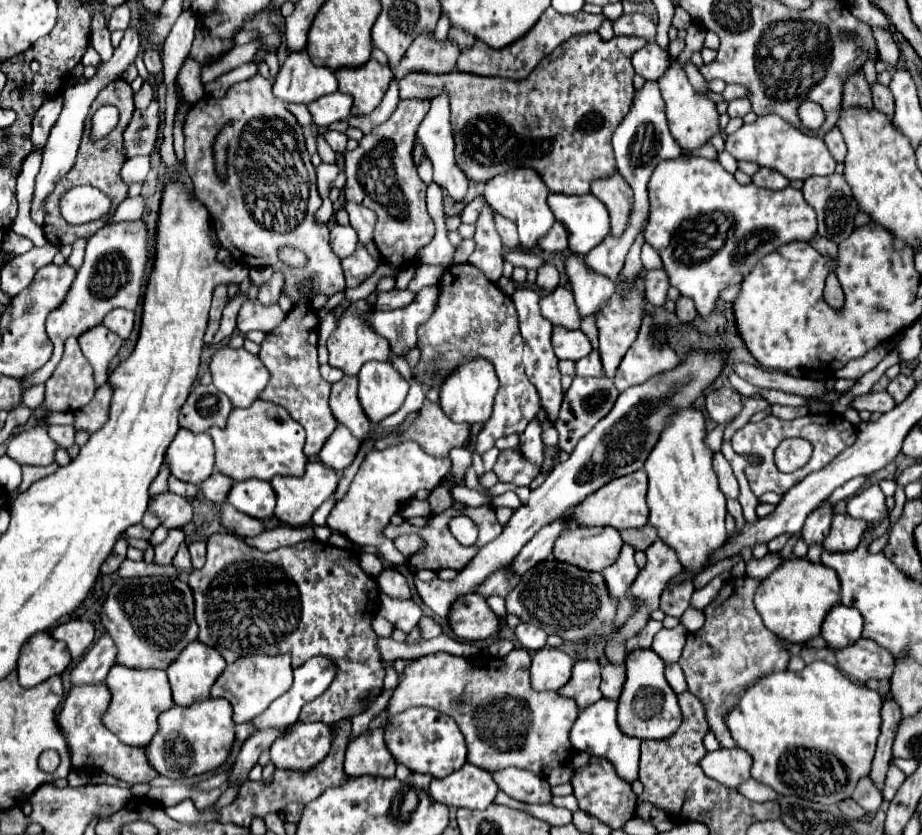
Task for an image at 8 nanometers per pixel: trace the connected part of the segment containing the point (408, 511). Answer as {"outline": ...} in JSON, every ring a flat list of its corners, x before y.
{"outline":[[413,500,413,502,407,503,398,514,400,514,404,519,418,516,428,517,430,515,430,505,427,500]]}

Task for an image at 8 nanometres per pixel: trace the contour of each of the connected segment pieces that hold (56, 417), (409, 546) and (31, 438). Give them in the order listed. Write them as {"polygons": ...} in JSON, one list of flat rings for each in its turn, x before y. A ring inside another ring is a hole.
{"polygons":[[[51,413,45,419,47,425,73,425,73,421,75,421,73,413]],[[401,535,401,537,397,537,395,541,395,547,409,559,409,557,413,557,417,551,421,551,423,547,425,547,425,541,419,537,419,535]],[[33,427,11,437,7,455,25,465,51,465,59,445,47,435,47,427]]]}

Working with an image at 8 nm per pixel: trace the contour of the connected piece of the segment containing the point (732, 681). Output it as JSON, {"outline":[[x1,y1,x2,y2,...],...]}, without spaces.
{"outline":[[733,577,729,579,719,595,703,609,705,625,687,635,685,649,679,657,679,665,687,677,687,689,697,695,707,709,707,719,711,733,717,737,721,747,735,747,729,729,725,727,725,711,737,703,741,691,757,683,765,673,785,671,789,663,789,651,779,643,779,639,765,629,755,605,753,595,761,579,753,577]]}

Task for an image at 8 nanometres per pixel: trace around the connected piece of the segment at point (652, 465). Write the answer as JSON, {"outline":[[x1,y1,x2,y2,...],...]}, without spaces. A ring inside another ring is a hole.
{"outline":[[695,405,677,409,675,413,677,415,665,423,657,447,653,447,645,461,645,471,649,475,649,523,655,525,659,537,677,551,681,565,699,573,709,565,709,555,727,541,725,495,719,489,713,469,713,451,705,445,707,429,703,413]]}

